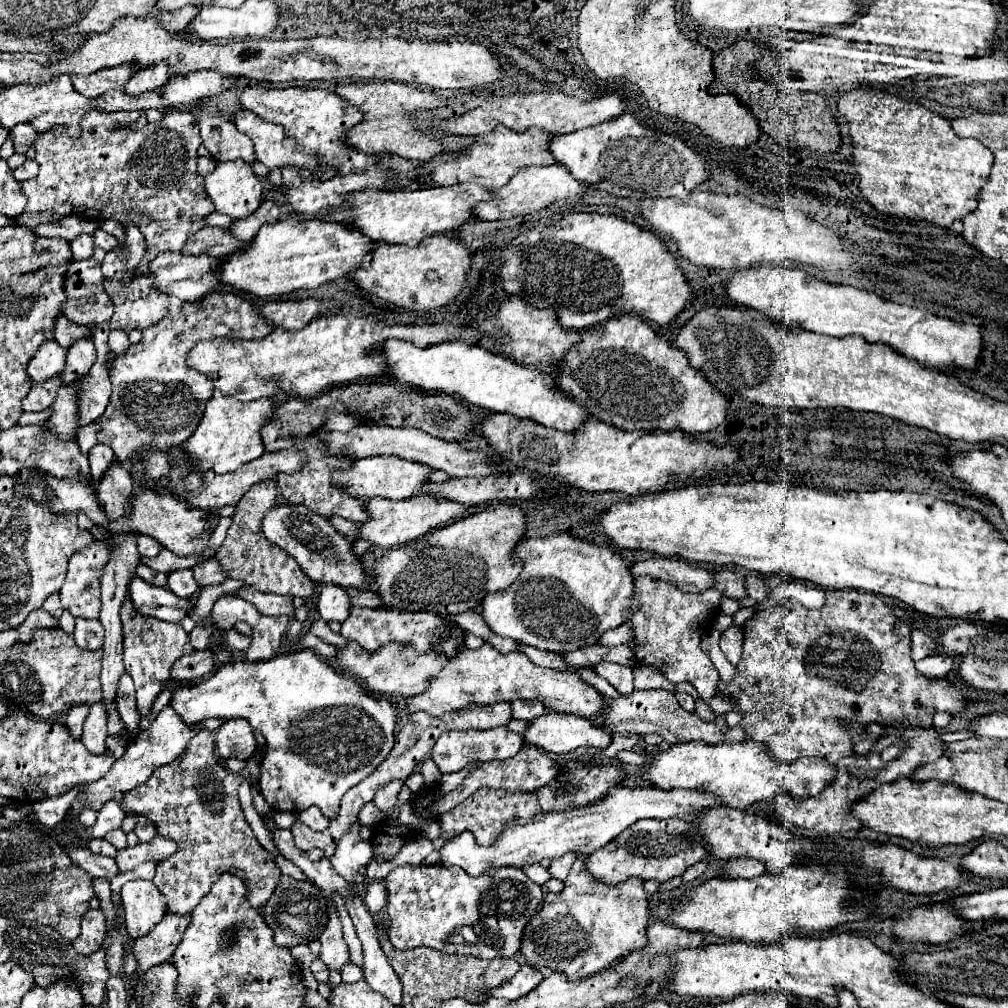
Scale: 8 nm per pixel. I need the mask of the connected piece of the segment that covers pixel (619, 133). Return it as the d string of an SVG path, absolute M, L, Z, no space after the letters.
M630 113L588 129L552 139L552 155L566 165L578 181L586 181L600 191L628 197L684 197L710 179L702 155L684 145L684 141L642 127Z

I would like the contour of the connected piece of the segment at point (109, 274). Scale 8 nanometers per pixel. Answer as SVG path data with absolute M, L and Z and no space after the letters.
M124 227L126 229L126 247L116 247L116 251L108 251L102 263L102 273L108 279L117 279L123 283L133 280L134 269L142 261L146 243L144 235L140 235L138 227Z

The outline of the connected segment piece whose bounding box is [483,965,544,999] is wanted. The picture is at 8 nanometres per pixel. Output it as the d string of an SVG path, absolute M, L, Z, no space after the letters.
M522 965L522 969L516 973L516 977L512 977L508 983L500 985L493 989L484 989L488 997L504 997L504 999L518 999L528 995L540 981L542 981L542 973L530 965Z

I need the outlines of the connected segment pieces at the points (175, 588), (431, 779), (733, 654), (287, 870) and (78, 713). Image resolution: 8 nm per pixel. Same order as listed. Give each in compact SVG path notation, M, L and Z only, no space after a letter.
M180 569L168 575L168 589L178 597L192 597L194 593L198 593L200 585L196 583L192 569Z
M431 758L423 762L420 773L424 776L425 784L432 786L439 783L442 773Z
M732 625L726 633L722 633L720 649L732 665L736 665L740 661L740 651L742 651L742 631L740 631L740 627Z
M276 857L276 861L278 861L278 867L280 867L280 871L282 871L284 875L290 875L290 877L294 877L294 879L306 879L306 875L304 875L292 861L288 861L288 859L284 859L284 857Z
M74 705L66 715L66 727L68 731L72 731L72 735L76 735L76 739L82 737L82 725L84 725L88 711L90 711L88 705Z

